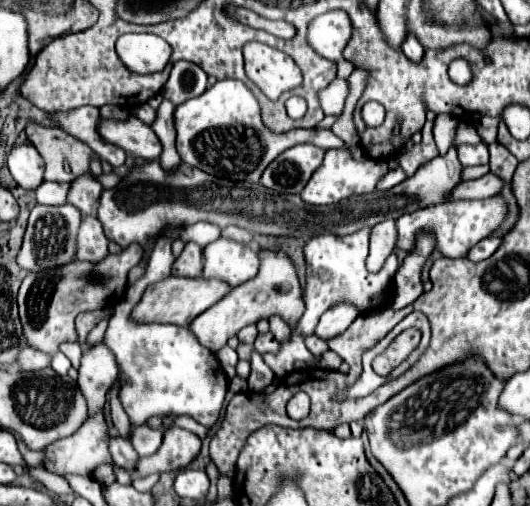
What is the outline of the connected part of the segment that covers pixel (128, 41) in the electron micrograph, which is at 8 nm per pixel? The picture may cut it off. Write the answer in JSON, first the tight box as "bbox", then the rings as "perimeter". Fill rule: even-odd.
{"bbox":[116,34,170,74],"perimeter":[[[124,34],[118,38],[116,50],[122,62],[138,74],[160,72],[170,58],[170,46],[152,34]]]}

